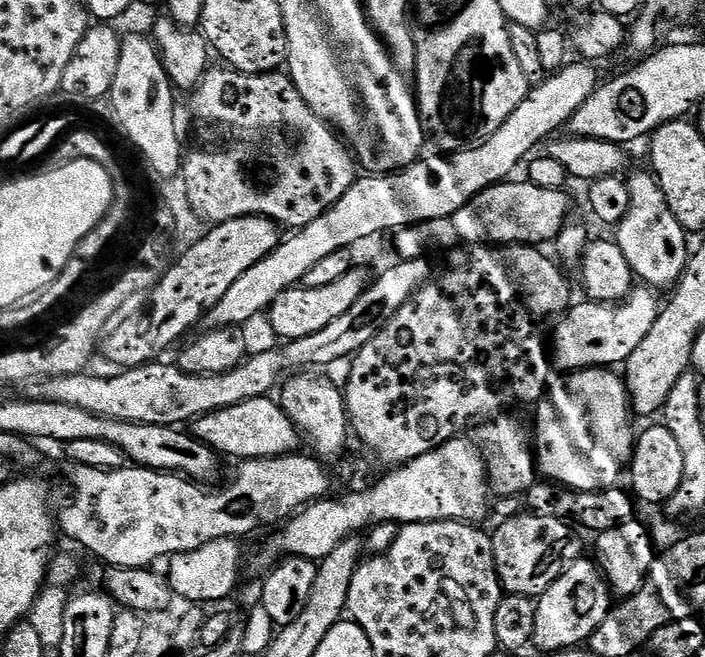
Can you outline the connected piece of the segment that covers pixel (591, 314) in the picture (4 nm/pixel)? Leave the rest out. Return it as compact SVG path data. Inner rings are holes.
M647 286L633 287L632 293L615 304L599 302L573 303L560 317L555 329L554 364L561 368L561 373L575 372L581 368L608 368L623 365L638 350L642 338L650 334L650 326L660 316L662 300L657 293Z

